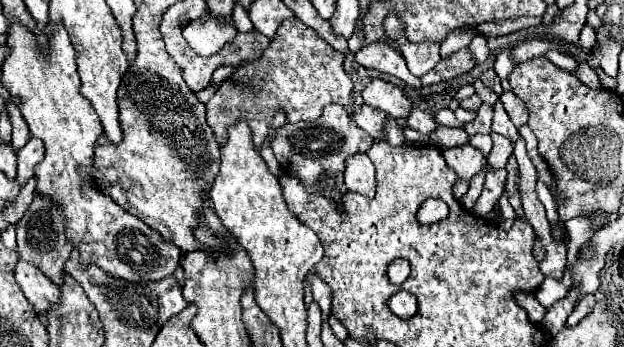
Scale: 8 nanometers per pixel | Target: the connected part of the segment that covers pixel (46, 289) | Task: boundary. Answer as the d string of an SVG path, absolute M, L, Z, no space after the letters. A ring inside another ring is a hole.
M18 261L16 281L22 287L30 305L34 307L34 311L38 313L38 317L44 319L48 309L52 309L52 305L60 303L60 289L56 289L56 285L46 275L42 275L42 271L38 267L34 267L26 261Z

